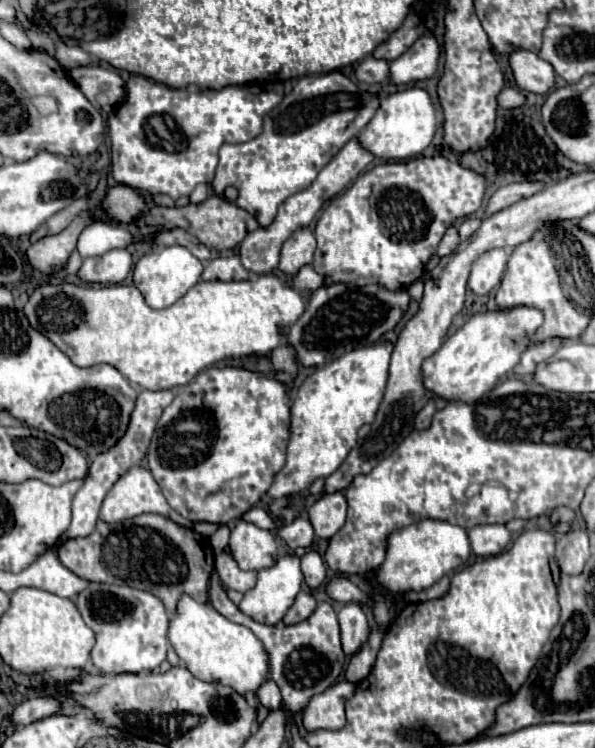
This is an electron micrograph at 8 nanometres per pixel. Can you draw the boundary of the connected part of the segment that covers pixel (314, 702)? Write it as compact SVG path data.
M337 682L329 690L315 694L303 710L303 726L307 732L313 730L339 730L345 726L345 700L355 692L355 684Z

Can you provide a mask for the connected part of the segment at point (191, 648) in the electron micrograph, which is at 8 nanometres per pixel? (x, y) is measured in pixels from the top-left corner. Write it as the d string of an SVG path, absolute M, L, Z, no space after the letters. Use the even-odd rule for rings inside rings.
M187 594L181 596L177 614L169 624L169 640L181 662L185 662L183 666L203 682L221 682L245 696L247 692L255 694L257 688L269 680L269 654L261 640L247 626L229 622L211 604L195 602Z

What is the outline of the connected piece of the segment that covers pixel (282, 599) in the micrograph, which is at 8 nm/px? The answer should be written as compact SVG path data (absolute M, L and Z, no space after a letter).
M295 554L281 556L275 566L265 568L257 574L257 584L249 592L245 592L245 596L239 604L239 610L245 616L253 618L255 622L273 626L273 624L281 622L285 612L291 608L295 596L301 592L301 582L303 582L303 574L301 574L301 566L299 566L299 558Z

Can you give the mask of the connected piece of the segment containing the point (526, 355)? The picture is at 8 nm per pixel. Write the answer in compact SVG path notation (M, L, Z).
M549 338L549 342L541 342L541 344L531 346L529 350L523 352L521 362L517 364L515 372L521 376L531 376L535 370L535 364L549 360L565 342L567 342L565 338Z

